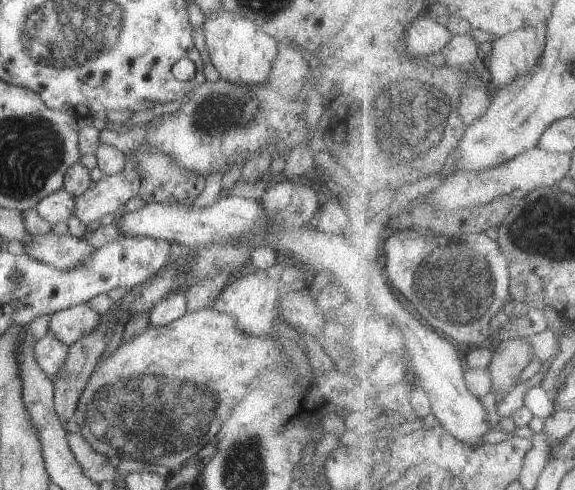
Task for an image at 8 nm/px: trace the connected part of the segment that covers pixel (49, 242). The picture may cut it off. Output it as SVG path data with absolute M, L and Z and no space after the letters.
M51 231L42 236L29 235L30 242L24 244L26 254L58 270L70 270L84 264L97 250L83 238L70 234Z

